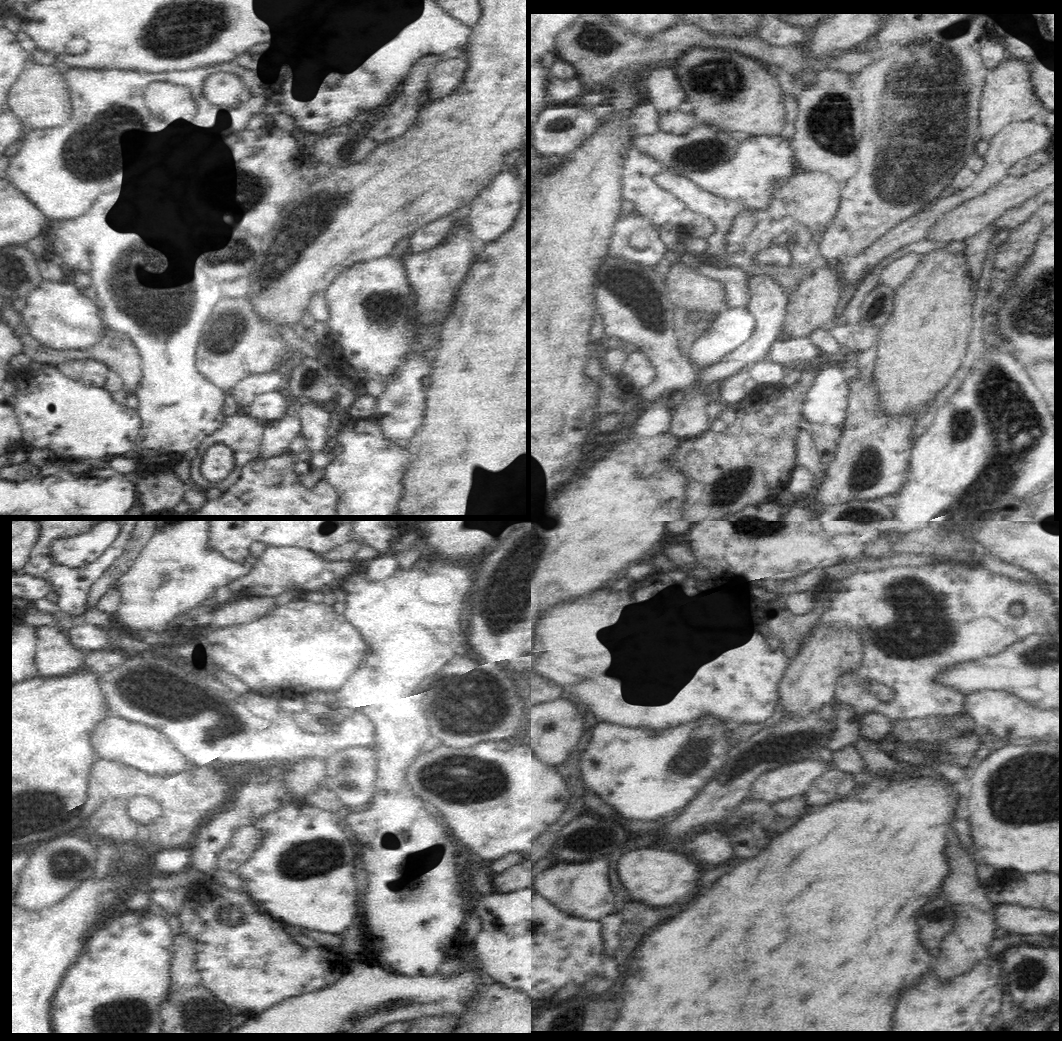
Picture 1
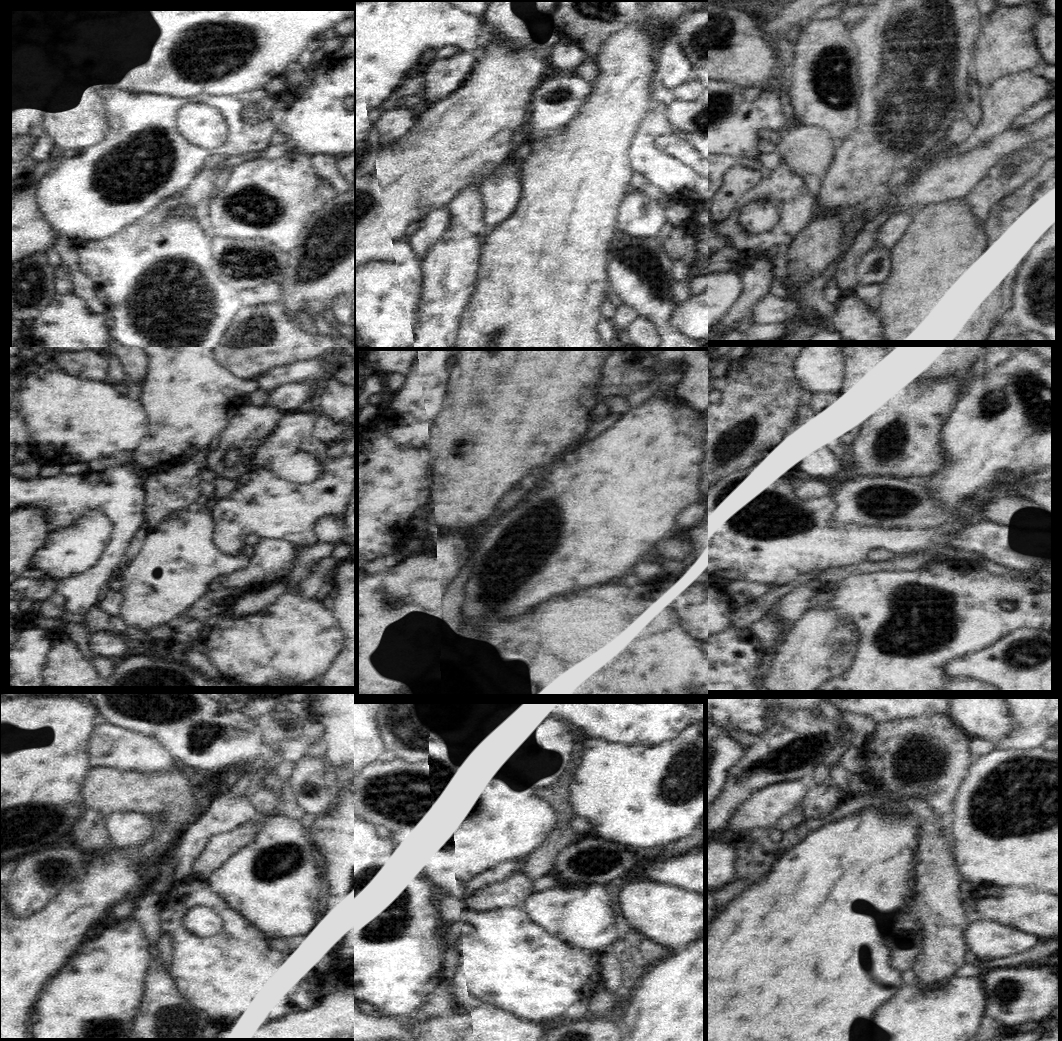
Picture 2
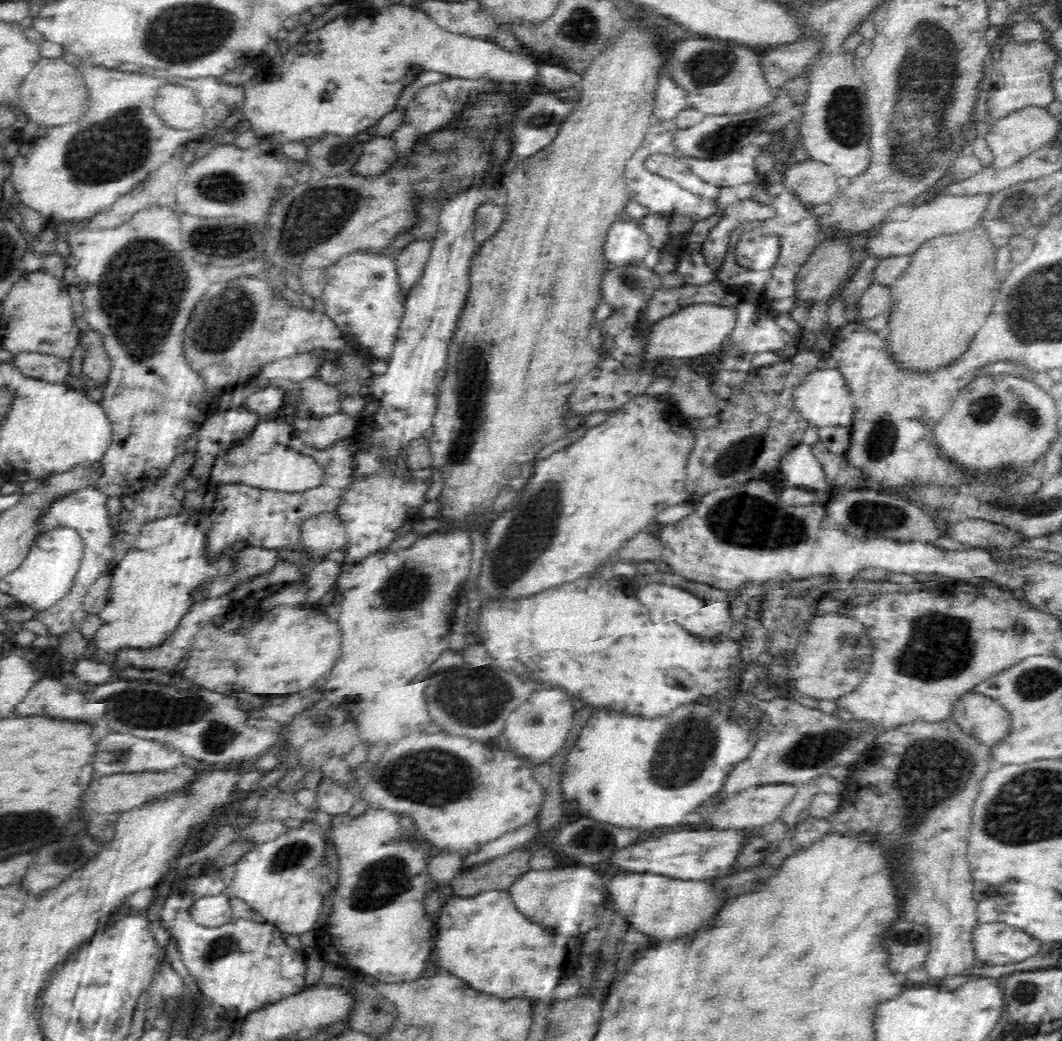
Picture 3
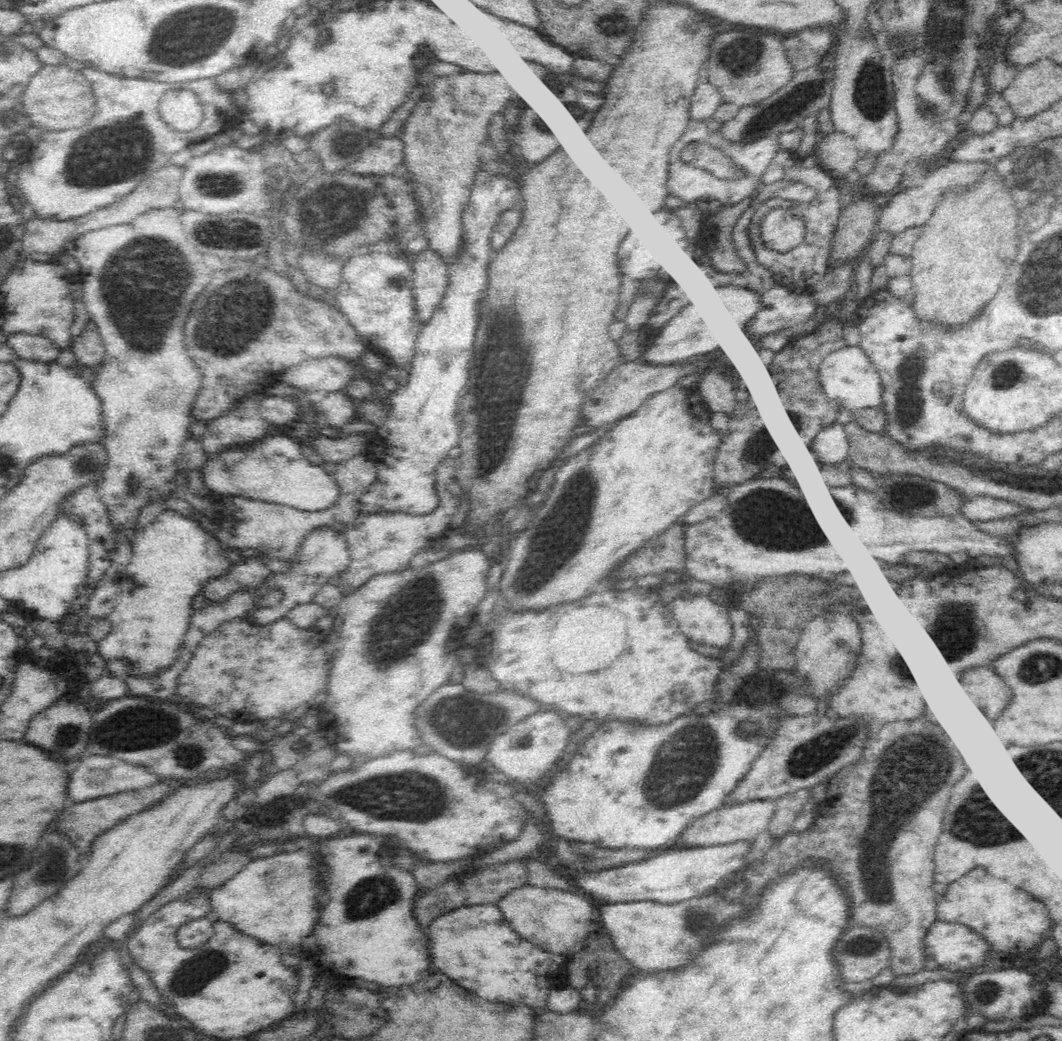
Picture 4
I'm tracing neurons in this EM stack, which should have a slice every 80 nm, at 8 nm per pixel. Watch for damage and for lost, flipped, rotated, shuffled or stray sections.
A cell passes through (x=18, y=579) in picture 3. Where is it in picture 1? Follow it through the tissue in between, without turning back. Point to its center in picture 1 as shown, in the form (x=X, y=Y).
(x=79, y=550)

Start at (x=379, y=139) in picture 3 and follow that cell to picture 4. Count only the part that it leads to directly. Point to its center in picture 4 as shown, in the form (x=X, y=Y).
(x=386, y=156)

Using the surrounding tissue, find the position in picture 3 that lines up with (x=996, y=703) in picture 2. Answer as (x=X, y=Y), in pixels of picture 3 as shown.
(x=1007, y=720)

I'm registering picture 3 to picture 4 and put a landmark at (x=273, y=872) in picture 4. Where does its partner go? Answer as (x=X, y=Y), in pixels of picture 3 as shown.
(x=288, y=854)

